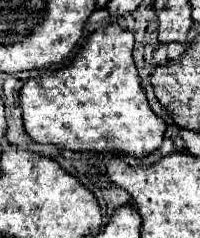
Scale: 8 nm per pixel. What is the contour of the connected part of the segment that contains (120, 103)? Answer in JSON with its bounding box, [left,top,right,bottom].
[19,24,165,156]

